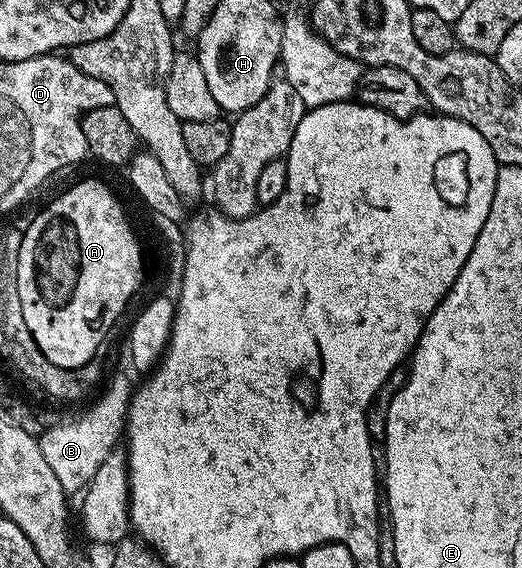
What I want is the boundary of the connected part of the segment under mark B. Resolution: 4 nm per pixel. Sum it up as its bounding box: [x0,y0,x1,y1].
[39,373,133,495]

